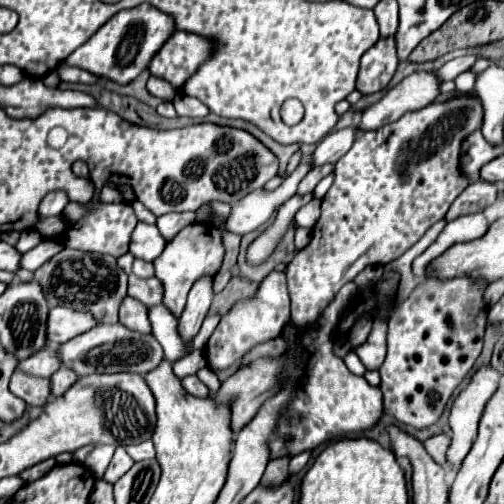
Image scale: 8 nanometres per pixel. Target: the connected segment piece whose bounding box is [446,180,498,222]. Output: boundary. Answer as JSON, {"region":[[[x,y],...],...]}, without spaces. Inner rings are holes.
{"region":[[[478,180],[474,184],[470,184],[450,206],[448,214],[446,214],[446,222],[464,216],[464,214],[474,214],[474,212],[482,212],[486,206],[490,206],[498,196],[498,188],[496,184]]]}

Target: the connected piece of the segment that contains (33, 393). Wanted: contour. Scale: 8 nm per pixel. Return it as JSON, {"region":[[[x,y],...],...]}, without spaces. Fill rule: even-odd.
{"region":[[[14,370],[10,378],[10,392],[26,400],[28,406],[42,406],[50,398],[50,380]]]}

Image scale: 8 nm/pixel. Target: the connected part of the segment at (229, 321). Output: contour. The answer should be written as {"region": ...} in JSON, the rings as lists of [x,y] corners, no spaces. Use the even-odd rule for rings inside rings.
{"region":[[[274,270],[260,284],[254,298],[234,304],[234,308],[226,316],[222,316],[220,324],[216,326],[214,334],[210,336],[206,344],[208,360],[212,362],[214,368],[228,368],[256,344],[280,336],[288,320],[290,320],[290,298],[288,298],[288,288],[286,288],[286,274]]]}

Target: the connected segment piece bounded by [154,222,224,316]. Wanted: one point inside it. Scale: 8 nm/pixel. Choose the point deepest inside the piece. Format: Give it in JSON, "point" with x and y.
{"point":[197,251]}

